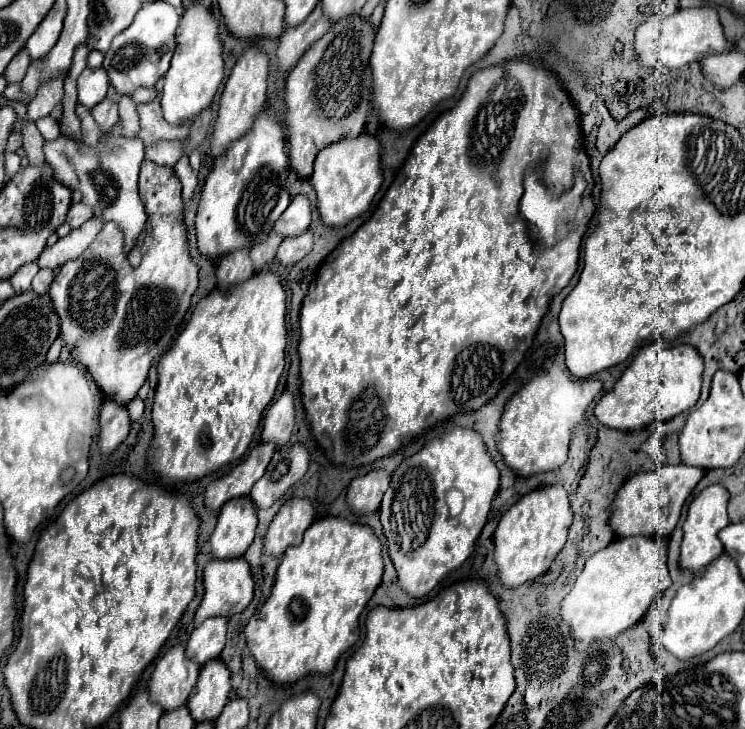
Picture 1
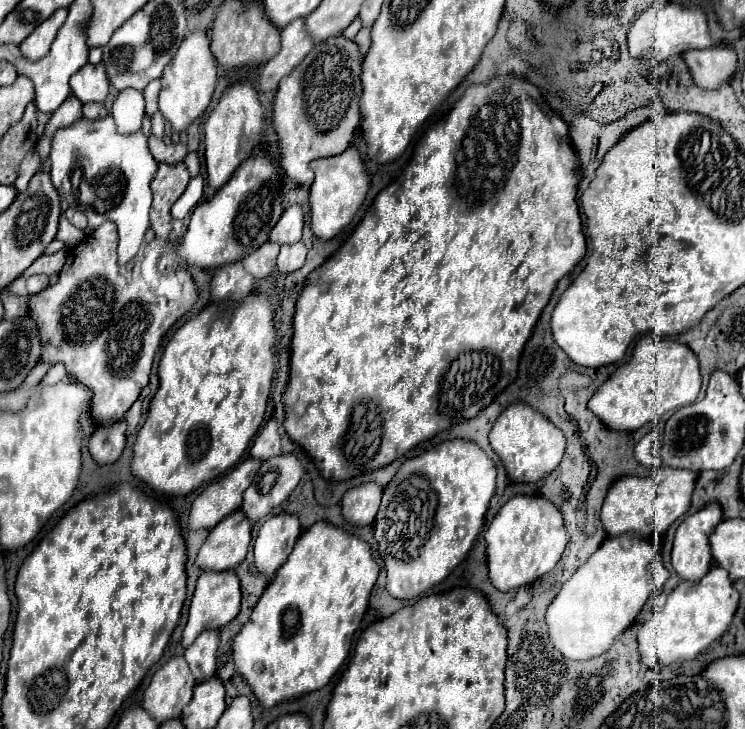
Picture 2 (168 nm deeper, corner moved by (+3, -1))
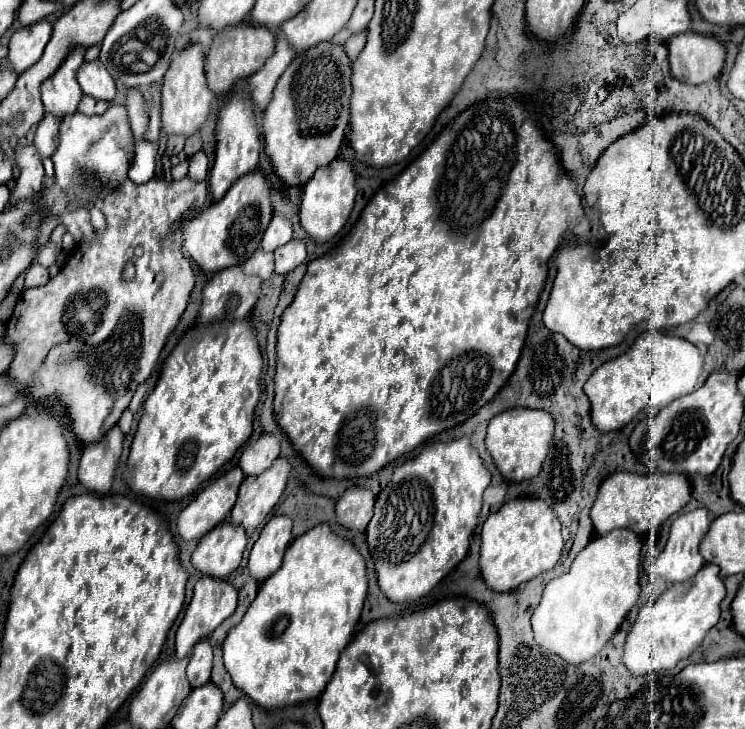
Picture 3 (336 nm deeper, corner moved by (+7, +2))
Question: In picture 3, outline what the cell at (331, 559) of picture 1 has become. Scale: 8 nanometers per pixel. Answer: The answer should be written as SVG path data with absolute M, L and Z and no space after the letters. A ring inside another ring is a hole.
M316 525L300 535L288 547L282 567L260 583L260 593L248 607L244 619L224 639L224 665L234 685L268 711L318 697L332 679L340 653L355 635L366 589L366 563L350 541L334 535L328 525Z

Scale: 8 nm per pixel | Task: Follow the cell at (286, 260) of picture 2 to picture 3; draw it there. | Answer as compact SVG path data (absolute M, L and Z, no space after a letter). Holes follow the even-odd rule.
M292 239L290 243L278 247L274 251L276 255L276 273L278 275L286 275L290 271L294 271L304 259L306 259L306 245L304 241L298 241L298 239Z

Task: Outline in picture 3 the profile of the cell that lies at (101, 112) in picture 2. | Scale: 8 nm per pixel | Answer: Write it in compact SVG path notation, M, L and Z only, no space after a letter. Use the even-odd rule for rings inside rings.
M84 95L84 97L82 97L82 101L80 101L80 105L78 105L78 111L80 111L80 113L84 113L84 115L100 115L100 113L104 113L108 107L110 107L110 103L96 101L94 97Z

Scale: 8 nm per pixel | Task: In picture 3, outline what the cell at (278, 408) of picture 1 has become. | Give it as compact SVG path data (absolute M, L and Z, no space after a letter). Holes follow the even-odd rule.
M262 433L258 441L250 443L248 449L242 453L240 457L240 469L244 471L244 475L258 475L264 469L268 469L272 465L274 459L278 459L280 455L280 443L274 435Z

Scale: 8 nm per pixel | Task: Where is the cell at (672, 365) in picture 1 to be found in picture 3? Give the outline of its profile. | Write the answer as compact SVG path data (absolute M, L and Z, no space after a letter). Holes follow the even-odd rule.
M648 331L640 335L626 353L602 363L586 381L584 393L592 405L592 425L600 433L608 433L622 429L646 407L662 409L676 397L698 389L700 369L702 357L690 341L662 331Z

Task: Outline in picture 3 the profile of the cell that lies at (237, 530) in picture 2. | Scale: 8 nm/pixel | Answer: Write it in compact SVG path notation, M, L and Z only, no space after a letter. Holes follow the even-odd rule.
M224 521L200 539L192 553L192 565L202 575L226 579L240 565L244 547L244 529Z

